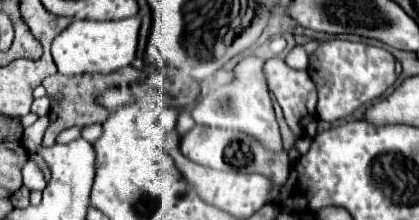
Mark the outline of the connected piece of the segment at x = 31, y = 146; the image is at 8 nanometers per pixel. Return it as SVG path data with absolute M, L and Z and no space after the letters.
M43 116L43 118L39 118L35 124L31 124L23 134L25 134L25 138L27 138L27 140L25 140L25 148L29 150L33 160L35 160L36 164L41 168L46 182L49 182L51 172L41 156L37 154L37 146L39 146L41 140L43 140L43 134L45 134L45 130L47 130L47 124L49 124L49 116Z

